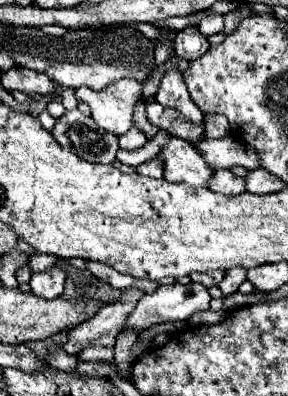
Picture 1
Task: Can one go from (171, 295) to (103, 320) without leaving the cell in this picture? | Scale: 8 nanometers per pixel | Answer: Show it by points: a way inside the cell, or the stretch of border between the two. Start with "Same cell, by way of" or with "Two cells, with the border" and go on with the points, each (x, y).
Two cells, with the border (123, 332), (123, 326), (126, 317), (129, 316), (129, 314), (135, 309), (137, 302), (139, 302), (139, 300), (144, 296), (144, 294)

